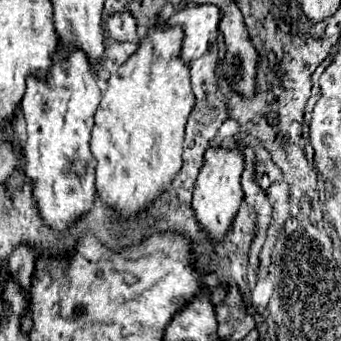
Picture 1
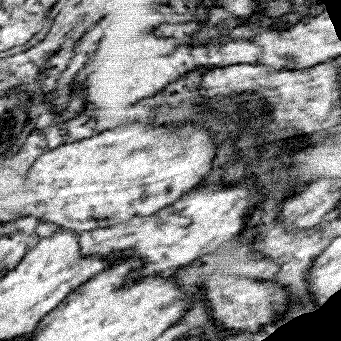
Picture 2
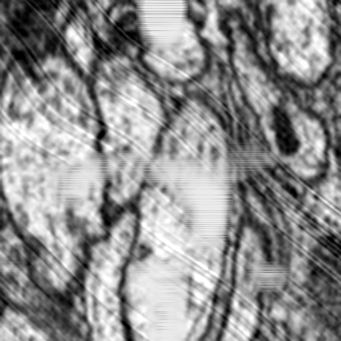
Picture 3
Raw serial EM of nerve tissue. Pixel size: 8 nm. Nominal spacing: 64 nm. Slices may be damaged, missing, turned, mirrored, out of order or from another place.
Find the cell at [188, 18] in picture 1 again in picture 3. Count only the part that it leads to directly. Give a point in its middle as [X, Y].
[176, 56]

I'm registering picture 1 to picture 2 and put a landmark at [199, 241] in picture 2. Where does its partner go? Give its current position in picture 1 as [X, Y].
[44, 191]

